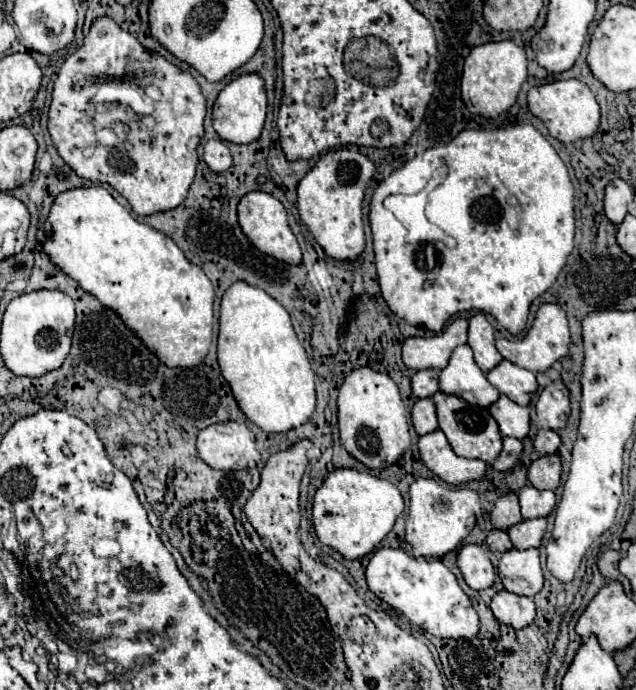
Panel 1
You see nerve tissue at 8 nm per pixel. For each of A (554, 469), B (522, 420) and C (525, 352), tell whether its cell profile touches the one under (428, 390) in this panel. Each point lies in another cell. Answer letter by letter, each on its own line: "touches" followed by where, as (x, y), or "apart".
A: apart
B: apart
C: apart

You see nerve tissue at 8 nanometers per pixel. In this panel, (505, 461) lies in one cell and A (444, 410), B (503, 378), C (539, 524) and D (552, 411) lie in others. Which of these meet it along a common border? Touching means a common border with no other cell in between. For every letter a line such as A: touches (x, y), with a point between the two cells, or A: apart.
A: touches (499, 451)
B: apart
C: apart
D: apart

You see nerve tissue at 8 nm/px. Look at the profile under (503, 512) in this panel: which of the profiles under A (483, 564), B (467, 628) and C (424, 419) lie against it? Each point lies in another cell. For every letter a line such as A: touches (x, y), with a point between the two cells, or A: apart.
A: apart
B: apart
C: apart

